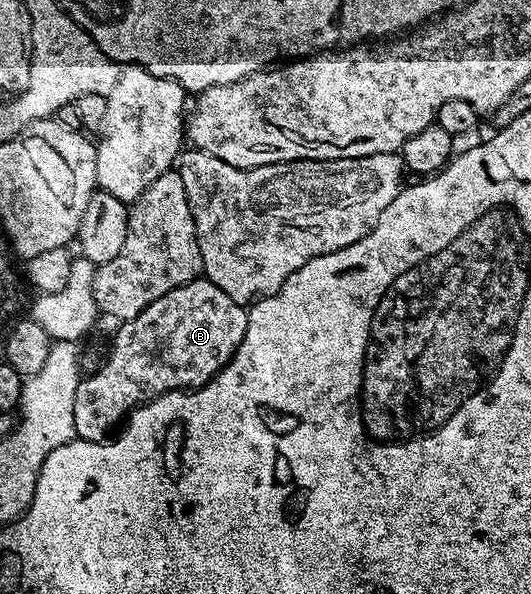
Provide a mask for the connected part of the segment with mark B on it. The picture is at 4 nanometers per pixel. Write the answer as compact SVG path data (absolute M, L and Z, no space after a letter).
M200 278L190 280L177 290L169 290L169 294L145 306L145 310L141 310L135 320L122 321L116 327L119 329L115 332L115 341L111 344L107 361L92 376L84 375L77 386L77 394L73 398L76 437L80 440L106 441L107 431L134 412L140 404L166 392L194 390L209 383L239 349L239 344L245 338L247 314L248 309L233 302L233 298L229 298L229 294L221 290L221 286L217 286L212 280Z

